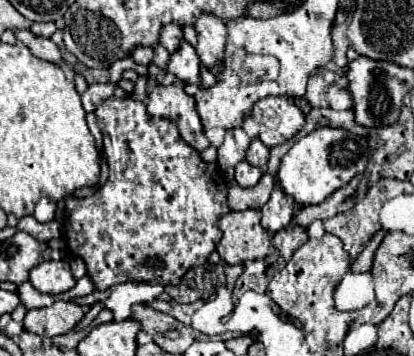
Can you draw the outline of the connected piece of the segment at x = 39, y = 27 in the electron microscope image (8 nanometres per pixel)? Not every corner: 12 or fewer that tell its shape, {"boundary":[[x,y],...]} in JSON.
{"boundary":[[34,23],[30,31],[40,37],[50,37],[56,23]]}

